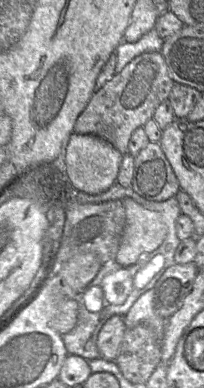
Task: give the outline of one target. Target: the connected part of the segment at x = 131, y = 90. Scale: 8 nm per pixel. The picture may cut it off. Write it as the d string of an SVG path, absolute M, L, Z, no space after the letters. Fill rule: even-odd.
M161 52L143 53L93 93L87 106L76 119L74 132L105 139L125 155L128 153L133 132L153 119L157 107L168 99L174 83Z

